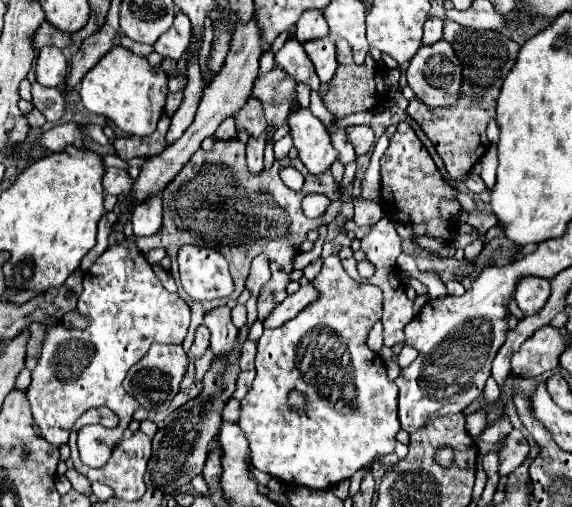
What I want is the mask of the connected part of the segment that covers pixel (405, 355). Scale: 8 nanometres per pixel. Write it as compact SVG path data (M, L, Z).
M405 345L405 347L401 349L401 353L399 353L399 355L391 355L389 361L395 361L399 367L407 367L409 363L415 361L415 357L417 357L417 349L413 349L411 345Z

